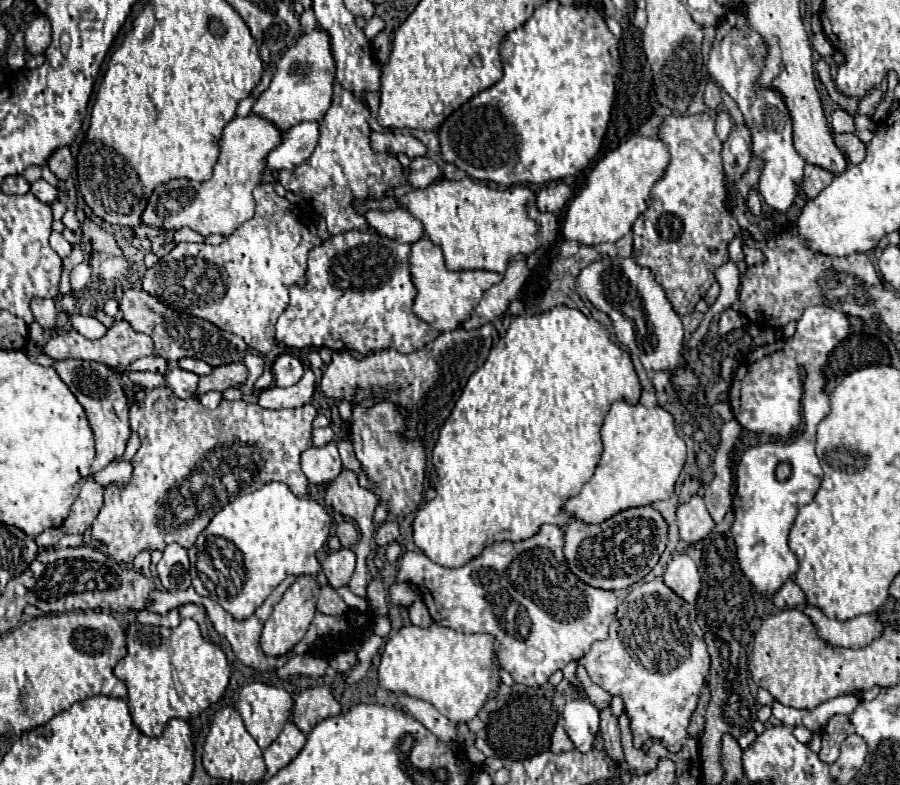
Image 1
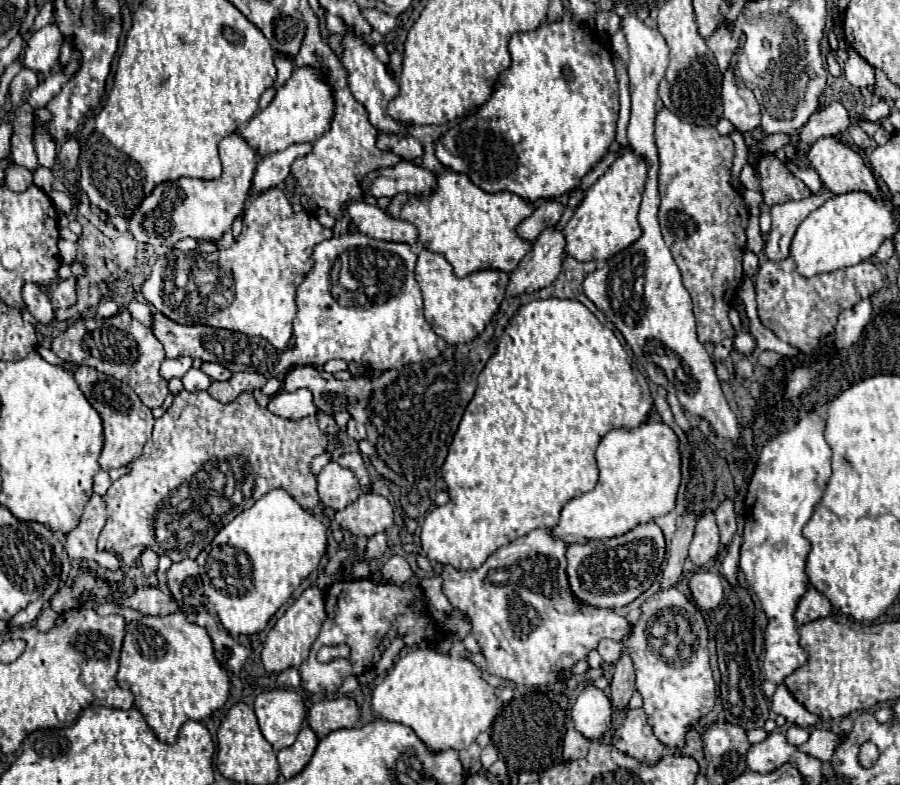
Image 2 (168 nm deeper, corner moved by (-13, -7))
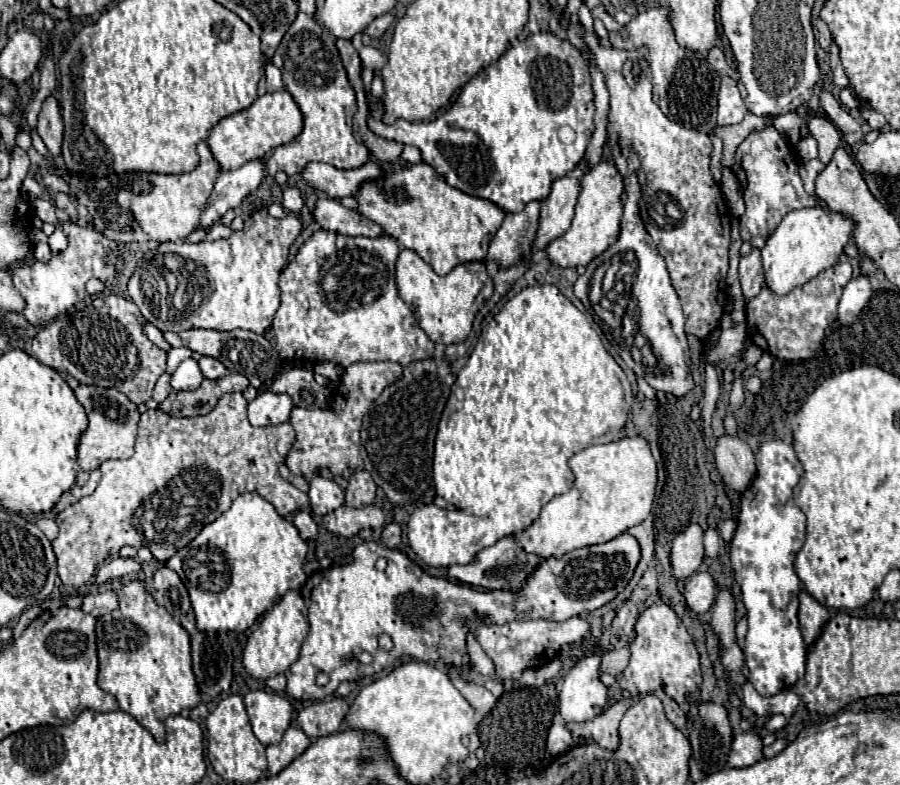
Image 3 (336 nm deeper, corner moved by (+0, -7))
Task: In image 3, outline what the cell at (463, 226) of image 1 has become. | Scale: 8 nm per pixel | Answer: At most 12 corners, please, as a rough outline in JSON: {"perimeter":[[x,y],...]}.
{"perimeter":[[427,163],[361,183],[357,211],[439,275],[505,217]]}

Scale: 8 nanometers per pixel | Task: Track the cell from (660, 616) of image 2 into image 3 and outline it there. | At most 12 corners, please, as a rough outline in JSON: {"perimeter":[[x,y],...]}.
{"perimeter":[[675,611],[639,615],[619,683],[681,705],[699,689],[697,649]]}

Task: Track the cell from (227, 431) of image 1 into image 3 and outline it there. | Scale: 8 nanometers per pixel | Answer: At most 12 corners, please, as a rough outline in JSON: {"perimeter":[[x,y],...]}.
{"perimeter":[[241,393],[209,415],[139,419],[135,455],[57,515],[63,585],[123,545],[173,551],[279,475],[295,431],[251,427]]}

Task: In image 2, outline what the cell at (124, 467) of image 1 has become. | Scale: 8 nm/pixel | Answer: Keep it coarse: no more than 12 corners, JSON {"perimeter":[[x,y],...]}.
{"perimeter":[[106,471],[94,475],[94,493],[104,495],[112,479]]}

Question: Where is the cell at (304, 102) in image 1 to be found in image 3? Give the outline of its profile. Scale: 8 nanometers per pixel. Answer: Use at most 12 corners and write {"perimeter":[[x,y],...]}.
{"perimeter":[[287,91],[223,117],[207,137],[221,171],[301,133]]}

